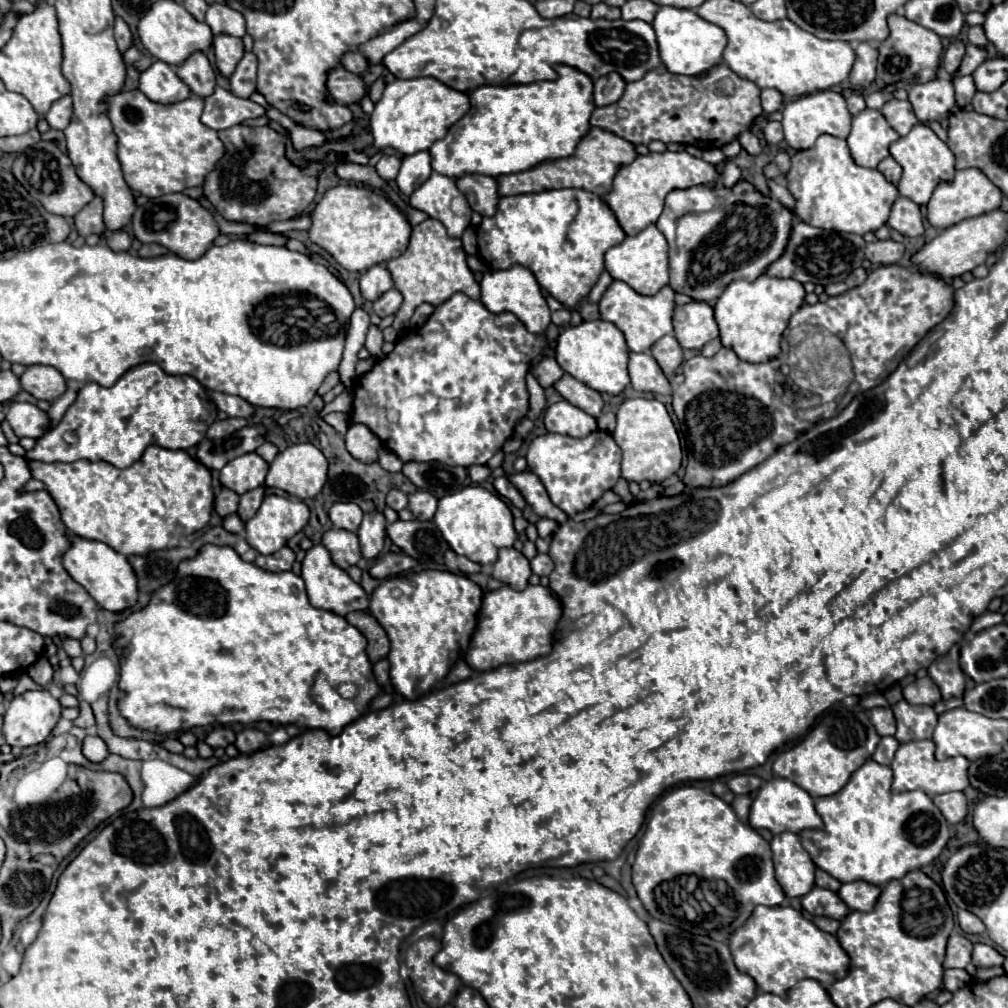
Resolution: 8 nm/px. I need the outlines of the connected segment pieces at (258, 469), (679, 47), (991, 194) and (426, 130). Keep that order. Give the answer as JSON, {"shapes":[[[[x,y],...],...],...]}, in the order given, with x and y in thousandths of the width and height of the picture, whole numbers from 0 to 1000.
{"shapes":[[[[254,448],[236,452],[228,456],[220,466],[218,466],[218,478],[232,486],[234,490],[242,490],[246,486],[252,486],[262,480],[264,468],[266,468],[266,458],[260,456]]],[[[657,6],[651,12],[647,28],[651,32],[655,60],[665,73],[690,75],[690,73],[704,69],[712,62],[716,62],[716,52],[722,42],[718,30],[714,30],[714,26],[710,26],[710,24],[696,20],[688,10],[675,10],[675,8],[667,8],[667,6]]],[[[958,167],[958,169],[948,169],[946,177],[942,181],[933,181],[929,188],[925,190],[923,200],[919,202],[919,218],[927,226],[940,226],[946,224],[958,216],[968,216],[974,212],[980,212],[992,204],[994,190],[968,167]]],[[[433,77],[391,79],[381,87],[379,97],[367,113],[367,129],[371,137],[368,147],[391,147],[403,155],[425,149],[433,139],[442,135],[444,127],[452,123],[464,107],[466,99],[462,93],[448,89]]]]}

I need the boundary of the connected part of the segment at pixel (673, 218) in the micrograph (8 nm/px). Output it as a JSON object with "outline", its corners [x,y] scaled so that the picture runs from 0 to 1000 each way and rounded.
{"outline":[[[732,179],[726,187],[720,185],[685,185],[667,188],[659,198],[659,208],[651,218],[651,226],[661,234],[665,244],[665,284],[669,290],[688,298],[708,300],[718,286],[728,278],[750,278],[758,268],[778,252],[782,232],[786,230],[786,210],[766,194],[758,194],[742,179]]]}

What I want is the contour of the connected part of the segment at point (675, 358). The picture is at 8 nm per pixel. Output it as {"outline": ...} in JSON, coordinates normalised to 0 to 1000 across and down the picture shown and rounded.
{"outline":[[[659,333],[647,343],[647,353],[661,371],[661,375],[669,375],[671,365],[677,361],[677,345],[669,333]]]}

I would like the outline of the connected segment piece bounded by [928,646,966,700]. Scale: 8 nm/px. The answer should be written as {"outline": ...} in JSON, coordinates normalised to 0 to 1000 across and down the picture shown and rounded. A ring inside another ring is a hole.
{"outline":[[[950,641],[944,643],[938,651],[929,653],[921,663],[921,671],[929,677],[935,687],[935,694],[942,694],[946,690],[956,688],[956,669],[950,661]]]}

